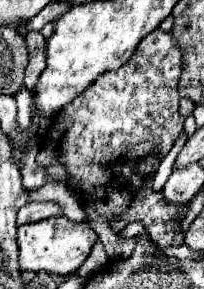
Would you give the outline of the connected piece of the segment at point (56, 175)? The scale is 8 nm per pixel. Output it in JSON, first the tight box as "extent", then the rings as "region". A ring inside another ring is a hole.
{"extent":[36,28,188,248],"region":[[[156,28],[140,42],[138,50],[124,66],[98,76],[98,80],[86,92],[74,98],[74,102],[70,102],[56,116],[50,136],[41,144],[36,158],[38,166],[46,168],[46,176],[50,182],[62,182],[78,198],[90,198],[82,200],[82,206],[92,202],[96,212],[108,220],[114,232],[120,232],[130,222],[142,222],[146,226],[150,240],[158,248],[180,246],[184,242],[180,220],[188,212],[186,206],[168,204],[162,192],[152,190],[152,180],[156,170],[184,126],[184,118],[178,114],[180,74],[182,74],[180,46],[176,44],[170,32],[162,32]]]}

